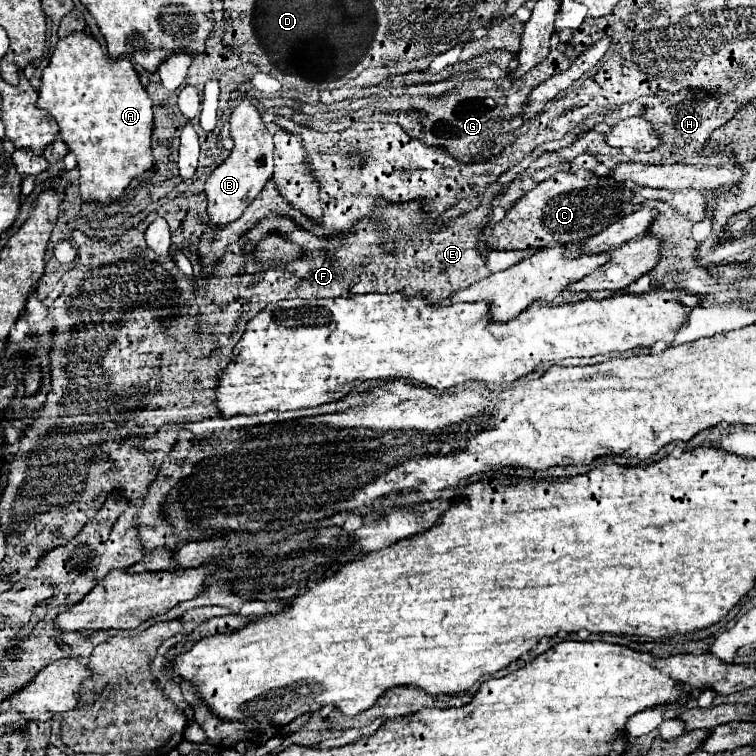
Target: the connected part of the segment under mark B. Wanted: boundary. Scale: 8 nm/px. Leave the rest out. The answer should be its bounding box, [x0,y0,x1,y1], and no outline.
[206,99,274,227]

